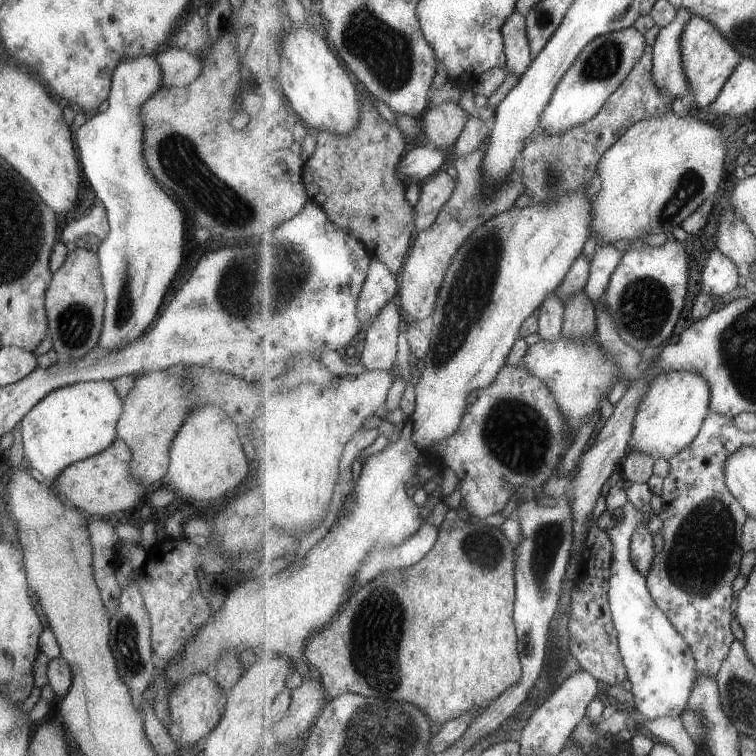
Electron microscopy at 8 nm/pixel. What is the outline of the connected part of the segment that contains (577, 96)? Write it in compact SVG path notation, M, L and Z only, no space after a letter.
M631 26L596 38L584 49L576 64L570 68L562 84L558 86L550 106L542 114L542 128L548 136L564 136L576 126L590 122L602 112L602 109L617 90L628 80L648 50L646 36Z

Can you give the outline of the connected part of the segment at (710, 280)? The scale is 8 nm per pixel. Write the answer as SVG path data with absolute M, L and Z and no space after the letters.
M716 248L710 254L708 264L704 268L703 280L703 288L708 294L721 296L724 299L731 298L732 290L737 290L744 282L742 274L740 274L740 268L738 268L738 263L734 262L734 259L730 258L730 255L724 254L720 248Z

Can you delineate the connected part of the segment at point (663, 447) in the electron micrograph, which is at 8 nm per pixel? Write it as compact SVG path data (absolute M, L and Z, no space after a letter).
M682 371L662 372L658 378L654 378L652 388L642 402L630 450L652 456L654 460L664 458L671 463L676 454L686 450L700 436L712 411L711 404L712 384L704 376Z

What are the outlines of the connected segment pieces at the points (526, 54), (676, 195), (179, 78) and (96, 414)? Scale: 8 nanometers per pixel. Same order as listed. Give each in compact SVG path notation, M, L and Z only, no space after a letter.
M517 10L514 16L510 16L504 34L509 56L507 69L518 78L522 78L535 61L528 34L527 16Z
M673 112L644 120L633 126L608 153L599 165L601 191L596 195L594 204L594 226L592 235L600 239L599 246L614 246L616 241L640 240L652 234L668 234L674 228L682 227L701 206L720 190L726 160L728 160L728 146L724 132L702 120L682 118Z
M173 45L154 58L162 68L162 85L167 88L189 86L203 72L202 58Z
M85 381L58 388L42 398L20 422L25 456L32 469L44 475L44 484L56 491L54 486L57 484L59 474L68 466L101 454L117 440L117 425L122 414L123 401L110 381Z

